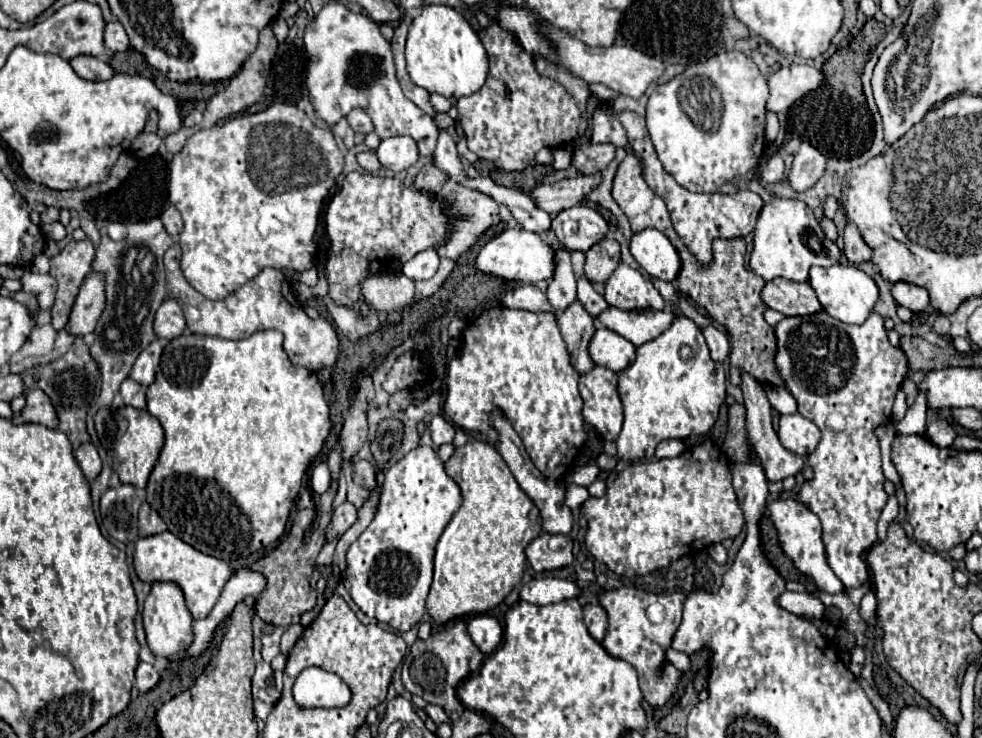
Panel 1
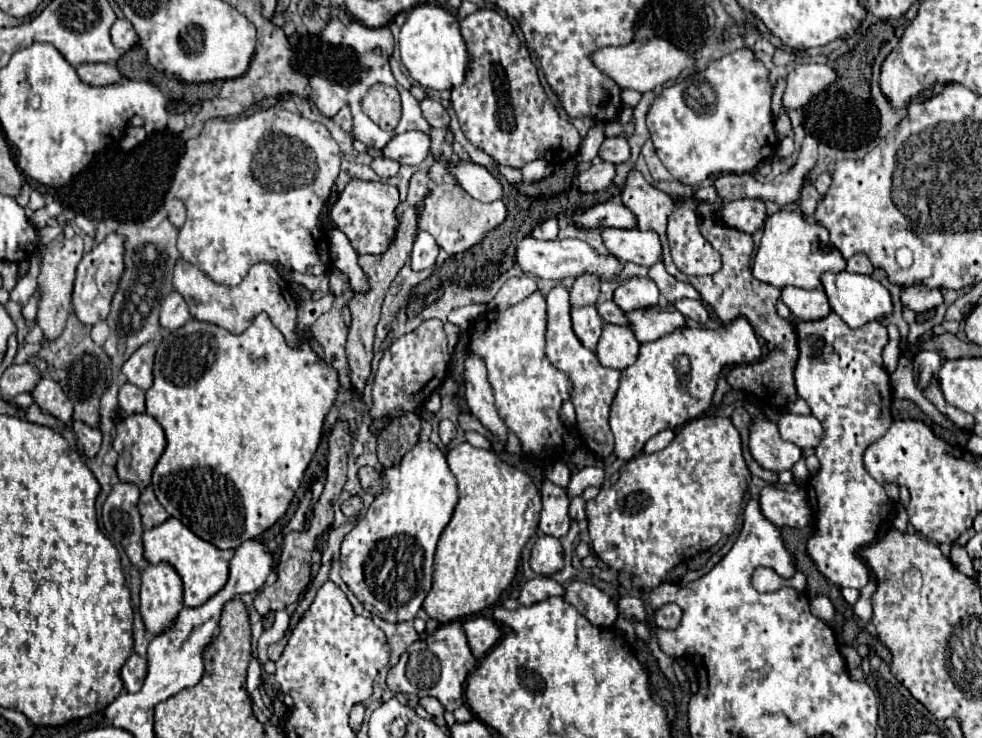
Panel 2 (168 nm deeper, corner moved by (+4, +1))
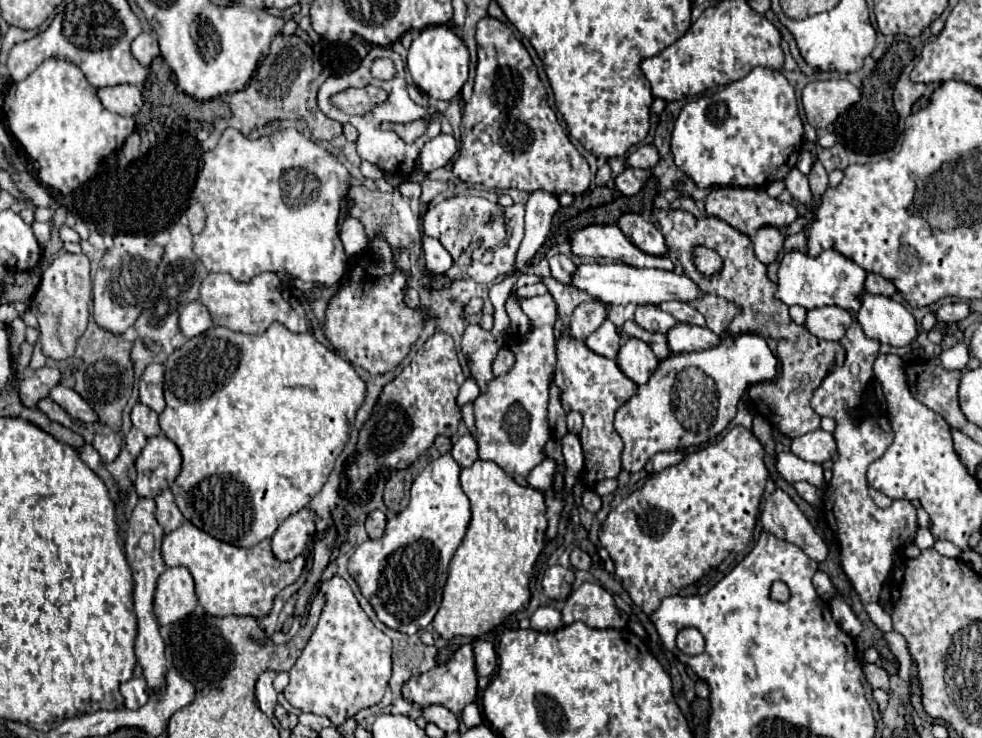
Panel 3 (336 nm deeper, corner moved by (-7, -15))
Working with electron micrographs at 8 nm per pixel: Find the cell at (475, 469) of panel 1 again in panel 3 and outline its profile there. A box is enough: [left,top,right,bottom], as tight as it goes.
[433,460,547,640]

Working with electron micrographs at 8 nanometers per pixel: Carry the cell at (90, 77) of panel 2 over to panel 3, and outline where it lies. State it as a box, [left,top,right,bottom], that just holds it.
[97,84,143,116]

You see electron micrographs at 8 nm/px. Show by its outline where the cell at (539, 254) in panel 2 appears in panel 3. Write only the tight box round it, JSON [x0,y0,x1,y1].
[573,262,705,304]

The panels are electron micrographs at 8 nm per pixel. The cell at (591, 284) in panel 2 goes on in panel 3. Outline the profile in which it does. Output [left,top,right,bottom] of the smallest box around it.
[569,302,607,342]

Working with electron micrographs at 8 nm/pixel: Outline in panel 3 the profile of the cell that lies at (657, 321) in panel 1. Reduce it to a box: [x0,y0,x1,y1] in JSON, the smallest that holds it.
[667,324,721,354]

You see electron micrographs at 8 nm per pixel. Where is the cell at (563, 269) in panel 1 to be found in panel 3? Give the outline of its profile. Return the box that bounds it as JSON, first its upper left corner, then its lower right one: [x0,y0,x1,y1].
[555,332,637,486]

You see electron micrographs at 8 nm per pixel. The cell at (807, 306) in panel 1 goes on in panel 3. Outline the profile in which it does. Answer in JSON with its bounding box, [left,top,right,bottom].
[807,306,853,340]

